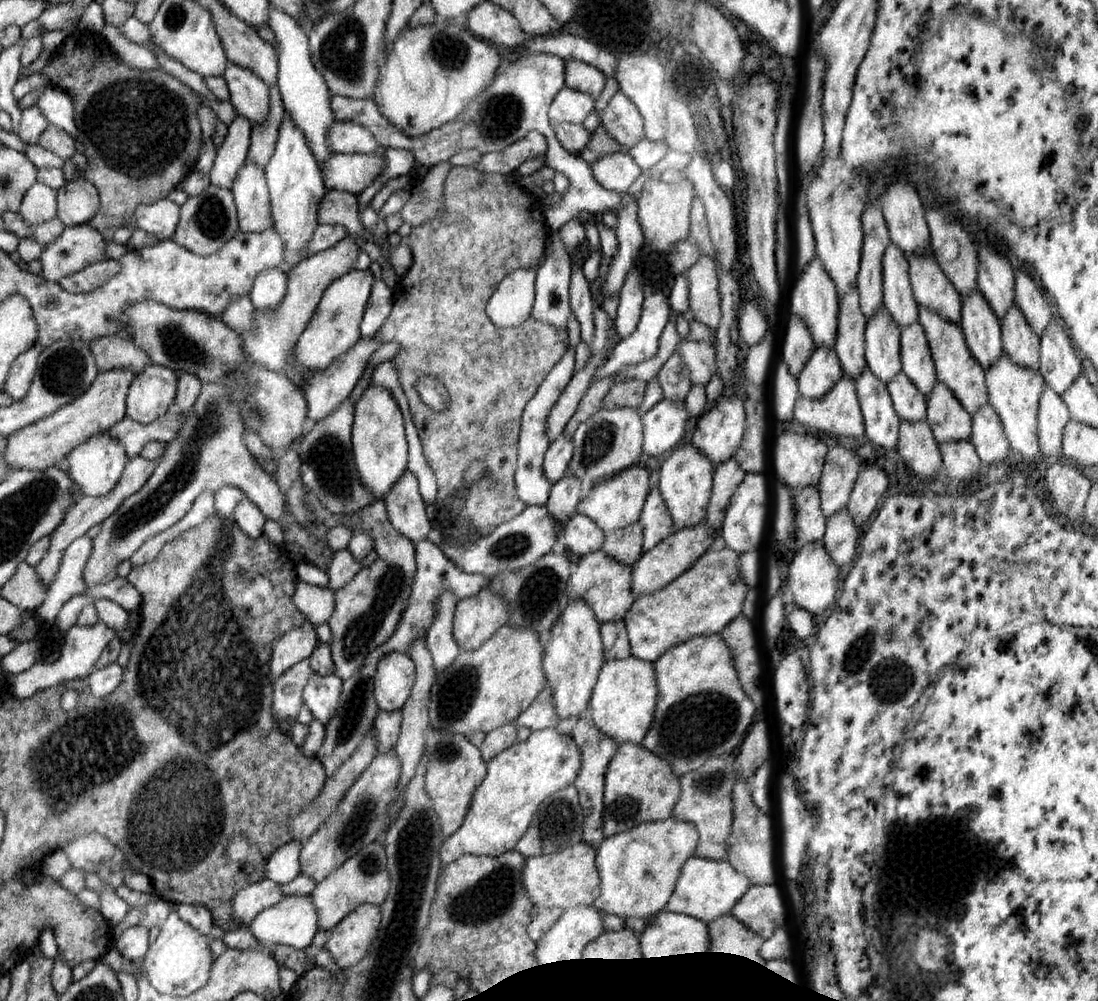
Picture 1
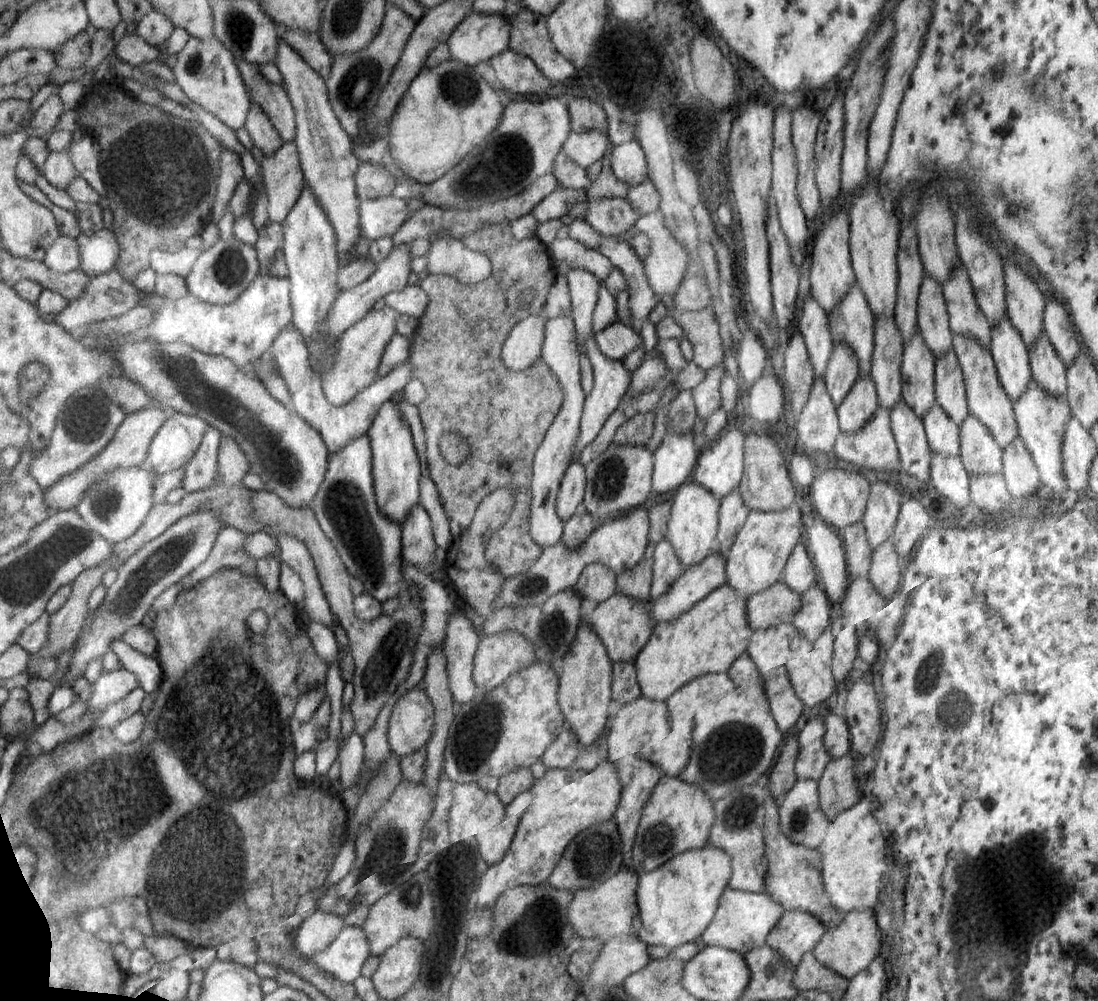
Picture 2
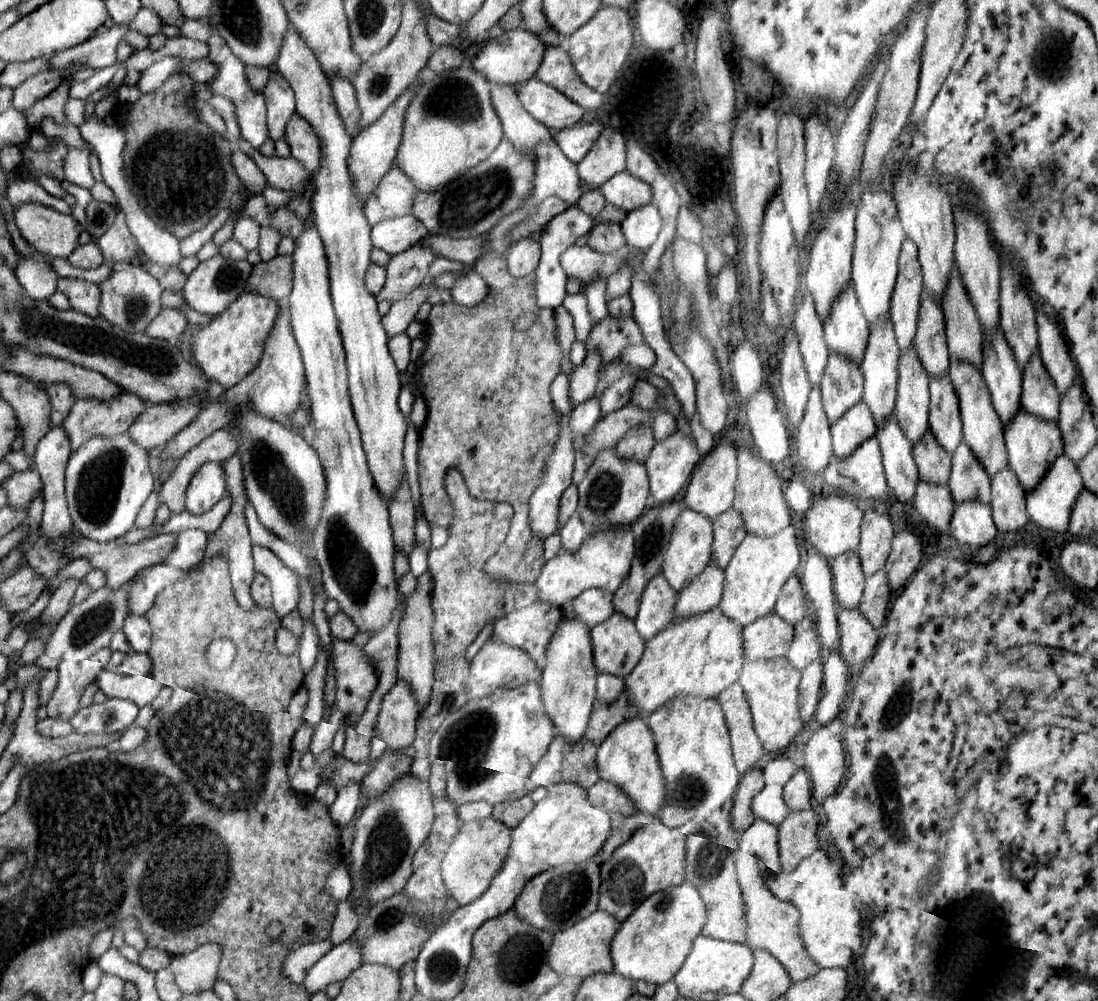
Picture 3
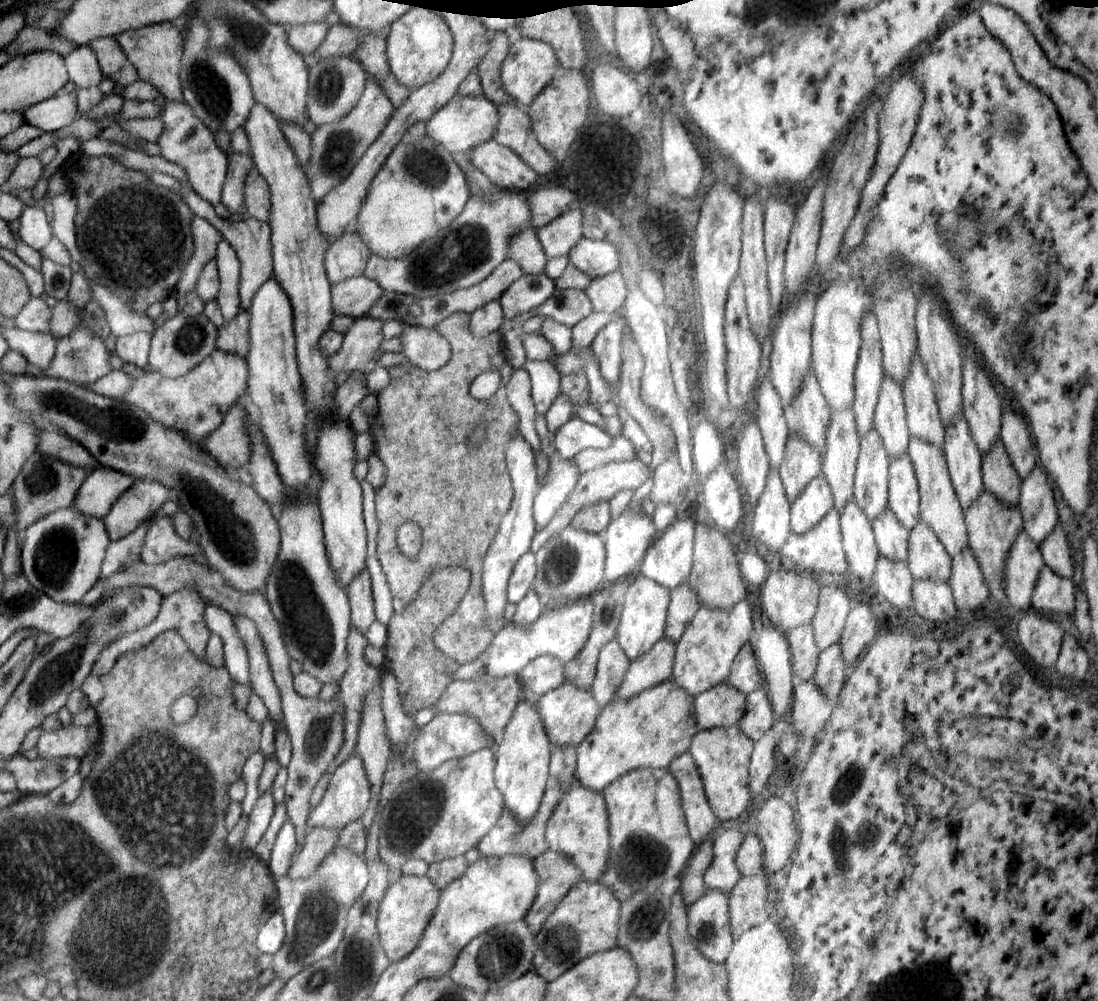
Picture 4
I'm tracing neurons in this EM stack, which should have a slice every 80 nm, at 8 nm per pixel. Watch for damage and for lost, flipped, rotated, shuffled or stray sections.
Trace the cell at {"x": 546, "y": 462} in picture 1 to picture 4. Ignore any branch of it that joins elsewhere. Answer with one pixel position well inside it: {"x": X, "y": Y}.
{"x": 524, "y": 576}

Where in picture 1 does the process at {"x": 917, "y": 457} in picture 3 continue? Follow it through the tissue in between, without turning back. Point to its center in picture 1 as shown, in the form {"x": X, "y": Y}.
{"x": 911, "y": 404}

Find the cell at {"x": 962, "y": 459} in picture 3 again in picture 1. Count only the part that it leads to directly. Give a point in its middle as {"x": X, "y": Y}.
{"x": 949, "y": 422}

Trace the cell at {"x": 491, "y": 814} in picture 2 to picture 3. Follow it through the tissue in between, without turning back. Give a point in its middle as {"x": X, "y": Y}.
{"x": 482, "y": 846}

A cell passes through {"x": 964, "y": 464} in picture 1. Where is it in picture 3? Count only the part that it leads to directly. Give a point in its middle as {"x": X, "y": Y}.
{"x": 973, "y": 525}

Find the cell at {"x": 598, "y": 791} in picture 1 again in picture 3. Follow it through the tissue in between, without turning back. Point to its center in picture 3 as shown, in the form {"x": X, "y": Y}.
{"x": 612, "y": 807}

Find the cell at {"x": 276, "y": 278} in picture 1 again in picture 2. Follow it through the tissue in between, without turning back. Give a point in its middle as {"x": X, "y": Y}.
{"x": 338, "y": 426}

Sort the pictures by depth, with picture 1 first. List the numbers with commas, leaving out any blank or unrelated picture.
1, 2, 4, 3

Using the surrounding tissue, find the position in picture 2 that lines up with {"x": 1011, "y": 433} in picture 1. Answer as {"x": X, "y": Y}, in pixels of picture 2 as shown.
{"x": 1044, "y": 474}

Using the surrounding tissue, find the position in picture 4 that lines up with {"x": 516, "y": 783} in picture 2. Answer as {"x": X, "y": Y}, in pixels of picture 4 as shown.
{"x": 447, "y": 869}

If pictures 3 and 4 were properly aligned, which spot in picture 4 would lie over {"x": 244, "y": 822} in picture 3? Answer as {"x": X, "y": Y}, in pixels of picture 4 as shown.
{"x": 179, "y": 878}

